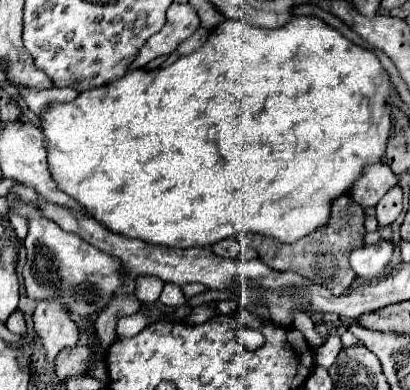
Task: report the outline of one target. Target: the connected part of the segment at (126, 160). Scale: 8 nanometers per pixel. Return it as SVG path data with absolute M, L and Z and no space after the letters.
M293 17L279 29L263 29L229 19L211 31L201 49L191 55L181 55L169 67L129 71L109 85L79 93L71 103L47 105L41 115L41 131L45 135L51 177L67 195L89 211L95 221L113 233L141 239L149 245L180 249L212 246L241 233L259 233L283 243L295 243L321 227L321 223L329 221L329 203L337 195L349 191L353 181L359 179L363 165L385 161L385 143L391 127L389 107L385 107L389 95L389 75L381 67L379 59L371 51L349 43L337 29L329 27L319 17Z

